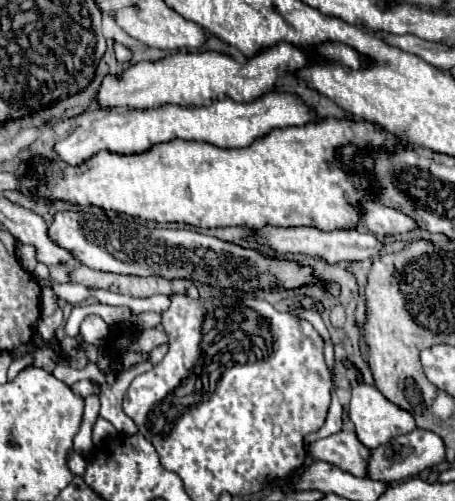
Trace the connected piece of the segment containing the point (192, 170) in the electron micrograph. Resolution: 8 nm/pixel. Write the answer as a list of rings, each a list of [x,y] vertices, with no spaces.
[[[326,118],[322,120],[322,124],[306,124],[306,126],[298,126],[298,128],[278,128],[274,132],[270,132],[270,136],[264,136],[262,140],[256,140],[254,144],[246,146],[246,148],[218,148],[206,142],[186,142],[186,140],[172,140],[170,144],[158,144],[154,148],[150,148],[150,152],[142,152],[142,156],[114,156],[110,152],[100,152],[98,156],[94,156],[94,160],[88,160],[86,164],[82,164],[80,168],[58,168],[52,166],[48,170],[48,182],[46,186],[40,188],[38,196],[42,196],[44,200],[66,200],[72,204],[82,204],[82,206],[98,206],[104,210],[114,210],[114,212],[124,212],[130,214],[134,218],[142,218],[142,220],[152,220],[152,222],[182,222],[182,224],[192,224],[192,226],[200,226],[200,228],[218,228],[218,226],[244,226],[248,230],[258,230],[262,226],[316,226],[322,228],[326,232],[330,230],[350,230],[356,228],[358,224],[358,208],[354,208],[354,200],[362,200],[366,192],[366,188],[358,188],[358,184],[354,184],[354,180],[350,180],[350,176],[346,176],[346,172],[342,172],[342,168],[338,168],[338,164],[334,164],[334,156],[330,156],[330,148],[334,148],[334,144],[346,144],[346,140],[362,140],[362,144],[366,144],[366,140],[370,140],[370,144],[398,144],[396,136],[390,136],[390,132],[380,132],[376,130],[372,124],[358,124],[354,120],[336,120],[336,118]]]

